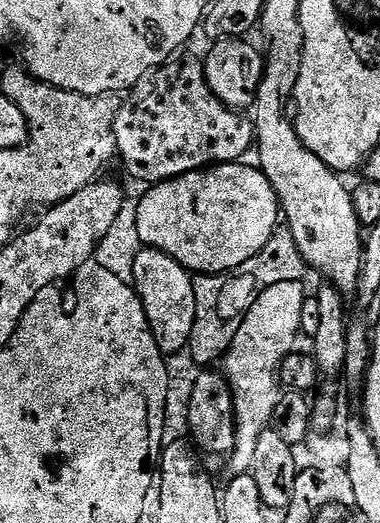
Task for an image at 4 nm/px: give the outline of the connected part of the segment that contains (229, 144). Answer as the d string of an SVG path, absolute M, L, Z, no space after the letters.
M187 66L187 84L183 86L181 102L167 100L167 116L165 118L141 118L147 114L137 114L135 122L127 128L117 128L117 152L120 161L125 161L129 174L138 178L144 184L166 182L196 170L204 170L210 166L226 162L241 162L244 154L255 146L255 126L252 121L245 119L244 113L238 112L232 106L225 106L219 96L211 88L205 70Z

